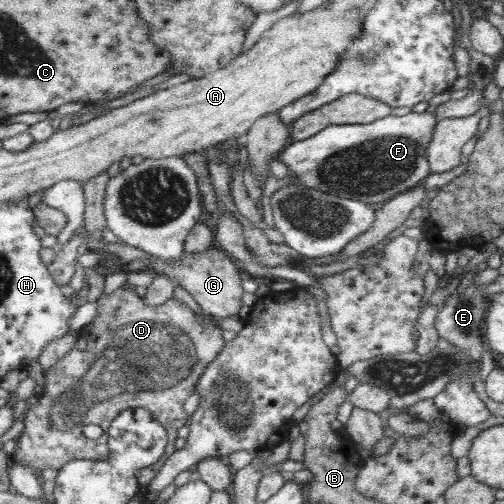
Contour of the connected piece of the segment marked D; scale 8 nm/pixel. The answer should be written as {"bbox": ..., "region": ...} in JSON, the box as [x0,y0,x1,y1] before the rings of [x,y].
{"bbox":[11,287,224,485],"region":[[[127,287],[115,290],[96,300],[97,313],[93,320],[78,332],[76,345],[44,373],[45,389],[37,384],[34,393],[40,394],[38,404],[28,406],[23,413],[25,429],[16,438],[17,447],[11,455],[11,462],[21,462],[35,470],[54,468],[58,470],[72,460],[102,461],[110,455],[107,430],[113,418],[126,409],[142,407],[148,409],[166,429],[167,445],[163,455],[153,465],[141,470],[139,484],[150,485],[159,474],[168,457],[176,450],[174,442],[178,430],[189,420],[184,412],[184,402],[196,390],[196,383],[224,347],[222,330],[216,326],[207,313],[197,315],[179,299],[170,298],[162,306],[148,306],[144,298]]]}

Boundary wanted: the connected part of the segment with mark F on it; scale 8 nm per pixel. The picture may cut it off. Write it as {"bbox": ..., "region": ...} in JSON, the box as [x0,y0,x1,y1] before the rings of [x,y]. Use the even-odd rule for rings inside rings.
{"bbox":[274,111,438,205],"region":[[[411,111],[405,116],[390,115],[369,123],[330,125],[310,138],[294,141],[274,159],[284,162],[288,170],[292,171],[293,178],[309,189],[343,196],[366,205],[377,204],[412,190],[432,173],[426,158],[426,148],[438,121],[434,113]]]}

